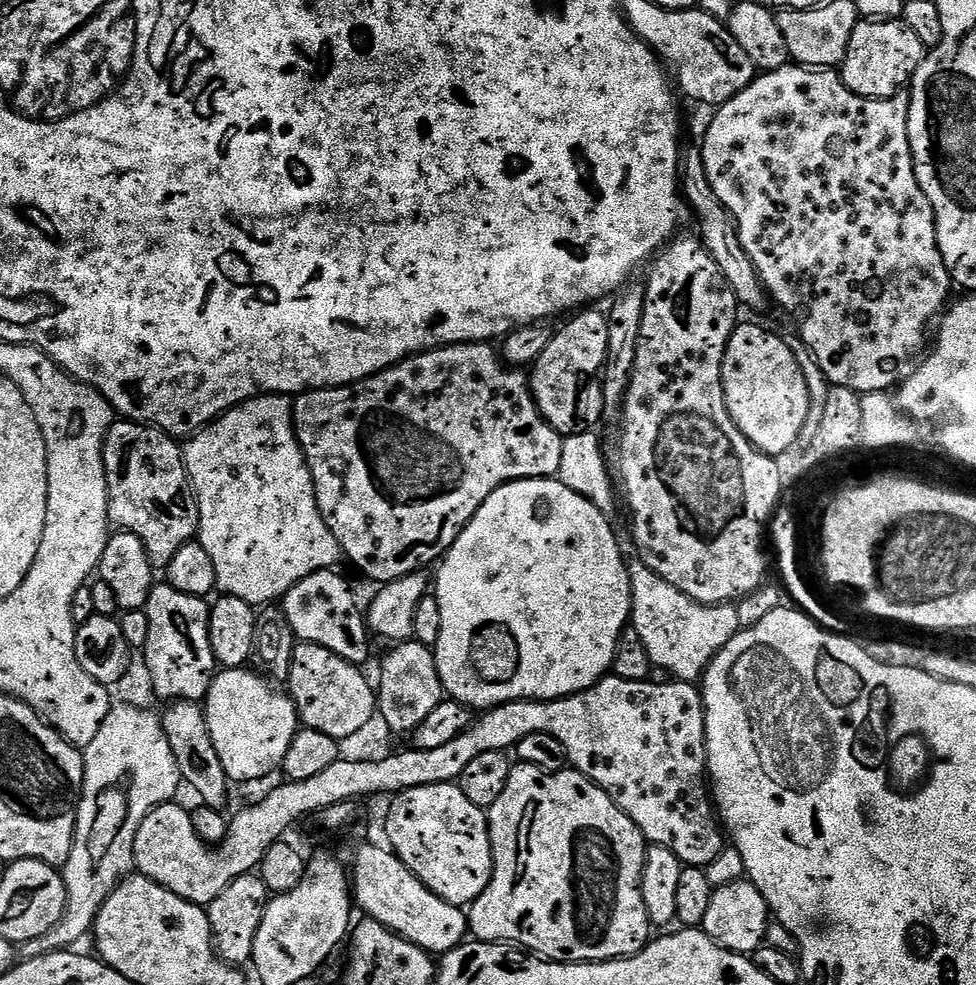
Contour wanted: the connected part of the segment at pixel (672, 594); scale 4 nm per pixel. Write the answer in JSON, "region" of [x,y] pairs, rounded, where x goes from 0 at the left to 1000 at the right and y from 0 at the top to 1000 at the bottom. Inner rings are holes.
{"region":[[[659,571],[643,573],[648,596],[648,627],[645,636],[654,640],[662,664],[671,677],[682,680],[697,692],[713,692],[720,687],[728,672],[760,637],[757,616],[750,613],[716,613],[699,599],[686,595]]]}

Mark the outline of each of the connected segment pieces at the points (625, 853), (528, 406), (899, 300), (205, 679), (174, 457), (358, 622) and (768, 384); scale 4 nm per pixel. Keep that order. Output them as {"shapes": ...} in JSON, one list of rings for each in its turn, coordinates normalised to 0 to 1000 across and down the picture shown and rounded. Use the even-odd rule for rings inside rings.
{"shapes":[[[[533,774],[526,779],[523,790],[518,794],[518,802],[514,802],[510,814],[506,814],[506,818],[499,821],[498,827],[500,846],[504,856],[504,890],[498,904],[477,926],[483,949],[489,955],[528,958],[550,971],[557,972],[558,975],[568,975],[575,979],[597,979],[603,975],[628,975],[634,971],[649,971],[660,963],[666,953],[662,916],[658,916],[658,904],[656,903],[662,854],[658,843],[650,839],[648,831],[608,792],[589,782],[556,784],[551,782],[551,778]]],[[[503,348],[457,349],[454,353],[428,357],[402,374],[368,386],[366,390],[351,390],[348,394],[322,394],[306,399],[299,411],[299,432],[303,437],[303,444],[320,482],[326,518],[334,534],[338,534],[355,569],[367,580],[374,581],[379,588],[386,589],[386,594],[399,593],[400,590],[418,585],[422,581],[438,578],[438,573],[446,574],[484,529],[494,510],[498,510],[498,506],[502,506],[502,502],[506,502],[506,497],[510,497],[515,491],[525,491],[528,487],[573,484],[578,443],[571,440],[568,432],[554,420],[542,394],[542,383],[540,377],[517,370],[513,358]]],[[[808,63],[795,73],[776,76],[775,82],[764,87],[760,95],[752,95],[748,104],[737,107],[733,114],[734,119],[726,124],[725,131],[721,134],[721,146],[719,145],[723,181],[732,197],[736,197],[740,209],[744,209],[744,213],[748,213],[753,221],[760,250],[764,258],[768,258],[770,269],[777,274],[790,308],[794,312],[796,309],[801,316],[808,317],[816,324],[815,336],[819,337],[828,354],[832,356],[835,373],[840,373],[840,378],[848,385],[849,391],[869,393],[882,400],[909,399],[917,395],[920,387],[927,381],[926,369],[934,364],[938,366],[948,356],[953,345],[951,328],[955,324],[956,328],[968,316],[972,308],[971,295],[976,295],[977,292],[975,280],[969,274],[967,263],[961,254],[959,215],[953,209],[949,197],[945,197],[945,189],[941,189],[941,181],[936,177],[930,139],[931,94],[923,91],[909,102],[892,102],[872,93],[865,86],[865,78],[860,72],[850,69],[826,69]]],[[[164,591],[152,605],[150,620],[152,647],[145,667],[154,678],[161,708],[168,713],[208,712],[223,681],[215,652],[214,610],[207,605],[186,603],[186,599],[178,599],[171,591]]],[[[124,425],[122,428],[116,429],[115,434],[111,436],[110,445],[107,446],[107,476],[109,477],[109,489],[111,490],[112,529],[120,537],[136,540],[143,547],[145,554],[150,554],[150,562],[154,566],[157,578],[171,578],[174,566],[178,566],[178,562],[182,562],[182,558],[186,558],[186,554],[198,551],[202,547],[205,538],[205,523],[201,513],[201,502],[197,498],[197,488],[193,486],[193,479],[189,475],[189,461],[185,452],[172,440],[164,435],[156,434],[155,430],[140,430],[133,426]]],[[[333,579],[309,587],[309,591],[305,591],[291,604],[289,616],[304,651],[334,656],[334,660],[346,664],[346,668],[355,668],[355,672],[373,676],[381,662],[382,651],[371,613],[369,617],[360,595],[346,582],[344,579]]],[[[755,328],[750,336],[748,347],[744,351],[744,359],[740,368],[740,392],[744,404],[744,416],[748,416],[748,424],[756,437],[779,459],[792,465],[799,465],[802,459],[807,459],[820,447],[824,434],[828,430],[828,421],[832,418],[832,398],[828,395],[826,375],[818,372],[818,363],[801,347],[794,336],[786,337],[779,329]]]]}

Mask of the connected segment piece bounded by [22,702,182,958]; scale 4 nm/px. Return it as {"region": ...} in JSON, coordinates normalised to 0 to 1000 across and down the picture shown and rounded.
{"region":[[[124,713],[116,714],[114,721],[109,725],[109,733],[105,733],[105,738],[101,739],[100,745],[96,748],[96,753],[92,753],[90,758],[85,760],[86,769],[86,804],[82,807],[82,820],[78,823],[78,850],[74,856],[72,863],[72,871],[64,879],[64,888],[66,890],[66,898],[70,905],[68,912],[68,924],[64,928],[64,932],[48,946],[43,952],[38,954],[28,954],[23,959],[23,966],[26,972],[45,971],[48,966],[59,966],[63,964],[73,963],[86,949],[93,947],[98,940],[98,933],[105,924],[105,920],[109,916],[109,912],[113,912],[113,908],[117,905],[124,893],[132,888],[139,880],[139,872],[137,871],[137,851],[141,847],[141,839],[147,832],[152,829],[163,816],[171,816],[177,811],[176,808],[183,800],[186,800],[184,791],[184,783],[182,782],[182,774],[178,774],[178,761],[174,761],[174,753],[170,753],[170,745],[164,736],[164,727],[159,722],[141,720],[137,717],[129,716]]]}

